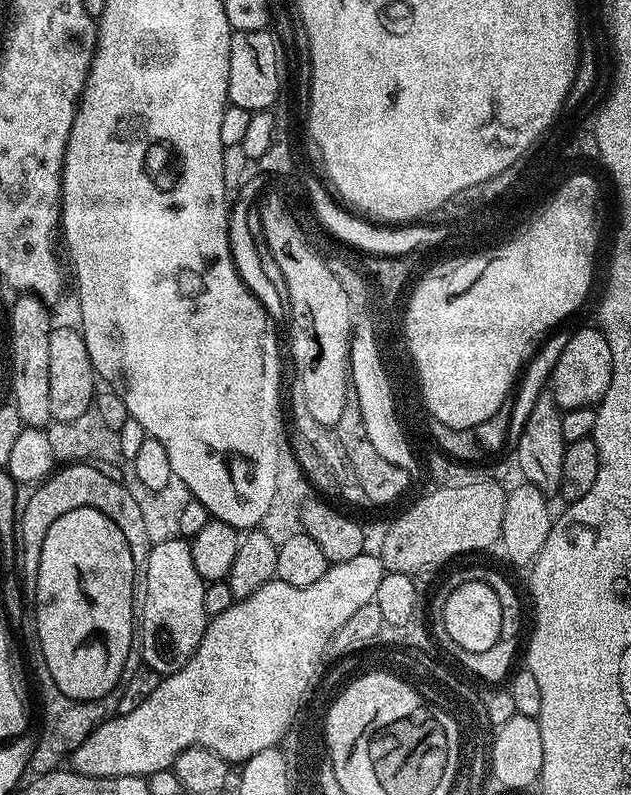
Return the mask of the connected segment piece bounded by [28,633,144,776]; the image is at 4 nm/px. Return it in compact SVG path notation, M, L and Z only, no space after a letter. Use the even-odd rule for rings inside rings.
M133 633L131 636L131 652L128 655L123 676L119 678L110 694L97 701L76 700L62 694L57 684L50 678L48 671L40 671L38 678L43 685L40 690L43 702L42 732L37 735L34 751L31 752L29 761L28 768L33 775L44 775L55 771L61 765L59 763L63 759L65 761L68 755L76 752L78 746L85 741L85 738L92 733L92 730L101 720L117 713L118 702L122 700L122 696L125 693L126 682L130 681L136 670L143 667L141 642L142 636L140 633Z

